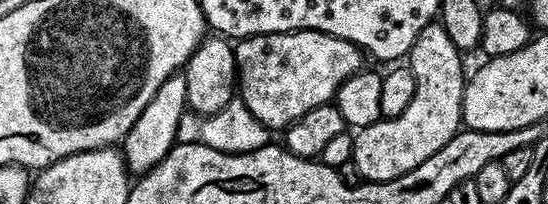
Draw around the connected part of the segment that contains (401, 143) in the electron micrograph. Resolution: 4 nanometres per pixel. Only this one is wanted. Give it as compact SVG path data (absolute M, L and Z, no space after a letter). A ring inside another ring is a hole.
M440 23L422 26L422 32L414 38L414 46L406 57L416 79L410 106L406 106L402 114L382 118L359 129L352 137L351 159L354 166L358 166L360 177L374 184L398 178L414 170L414 166L422 166L430 154L438 154L438 150L442 150L442 146L461 131L466 71L460 59L460 49L450 42L450 34L446 34Z

